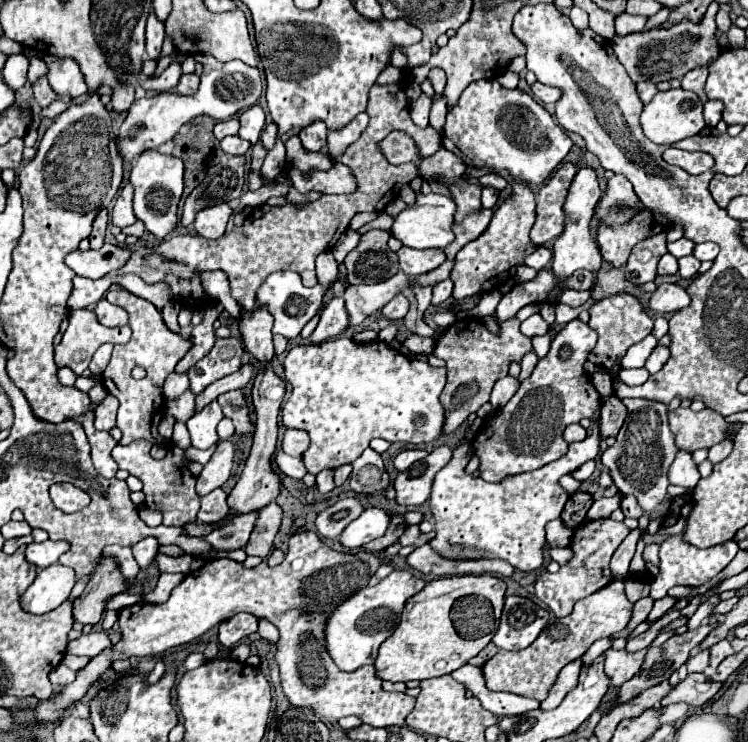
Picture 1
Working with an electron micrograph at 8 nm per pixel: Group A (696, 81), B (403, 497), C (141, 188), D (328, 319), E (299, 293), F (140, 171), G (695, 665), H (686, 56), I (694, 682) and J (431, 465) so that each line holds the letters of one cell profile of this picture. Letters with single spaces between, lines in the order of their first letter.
A
B J
C F
D
E
G
H
I

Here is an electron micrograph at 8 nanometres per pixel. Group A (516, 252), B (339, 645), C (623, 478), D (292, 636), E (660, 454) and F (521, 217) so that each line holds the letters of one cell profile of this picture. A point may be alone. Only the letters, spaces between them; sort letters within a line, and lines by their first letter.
A F
B
C E
D

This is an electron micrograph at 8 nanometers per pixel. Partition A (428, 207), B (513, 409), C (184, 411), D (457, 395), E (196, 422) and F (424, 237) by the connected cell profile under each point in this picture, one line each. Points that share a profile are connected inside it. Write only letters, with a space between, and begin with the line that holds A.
A F
B
C
D
E

